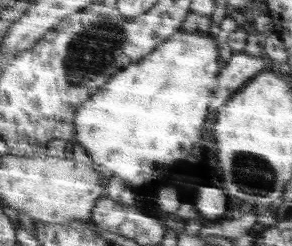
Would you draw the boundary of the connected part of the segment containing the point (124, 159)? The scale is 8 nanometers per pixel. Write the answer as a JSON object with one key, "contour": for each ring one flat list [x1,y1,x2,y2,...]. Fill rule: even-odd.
{"contour":[[178,31,147,57,118,70,88,102,77,107,77,119,73,119,77,133,73,140,79,142,93,163,121,177,129,187,145,193,149,187,162,182,166,168,185,161,185,157,191,155,193,145,201,139,203,123,209,117,211,95,217,88,217,59,219,45,211,34]]}

